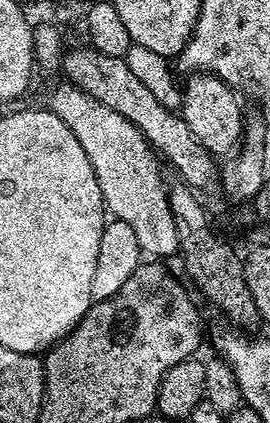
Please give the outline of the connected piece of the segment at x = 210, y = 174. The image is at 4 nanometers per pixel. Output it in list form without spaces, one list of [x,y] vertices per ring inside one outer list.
[[[85,48],[86,50],[67,49],[62,55],[61,73],[66,73],[65,80],[71,87],[82,90],[85,97],[92,100],[100,100],[112,112],[120,112],[146,138],[147,142],[154,147],[155,151],[167,163],[174,165],[177,177],[195,191],[202,192],[205,186],[210,186],[219,179],[220,170],[216,165],[215,155],[209,154],[192,136],[192,128],[182,119],[181,113],[164,108],[156,96],[139,80],[128,68],[125,58],[116,56],[104,56],[98,50]]]

